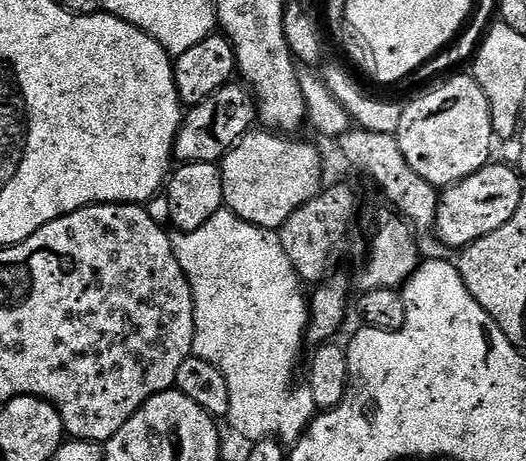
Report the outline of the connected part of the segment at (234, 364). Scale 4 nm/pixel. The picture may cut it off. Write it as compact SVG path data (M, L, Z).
M224 209L213 217L209 217L209 221L205 221L205 225L201 225L201 229L172 234L171 244L175 250L177 261L189 281L195 302L195 336L191 346L194 358L209 361L209 365L217 365L217 369L221 369L225 381L229 384L229 413L226 422L231 423L232 429L241 438L251 439L252 444L260 443L262 439L274 438L287 445L294 444L304 429L310 427L312 419L317 414L311 390L306 385L299 384L298 387L295 384L295 370L299 367L299 354L302 353L303 347L305 348L309 299L306 294L303 296L304 284L301 282L299 274L293 269L293 261L289 261L289 256L285 254L278 234L273 231L266 231L265 228L257 225L249 225L249 221L241 221L241 217L237 217L232 211Z

